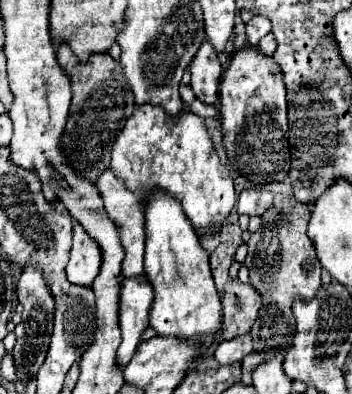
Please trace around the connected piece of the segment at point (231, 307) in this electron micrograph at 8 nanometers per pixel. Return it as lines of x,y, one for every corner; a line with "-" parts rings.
228,278
224,284
224,318
222,318
222,338
230,340
250,332
258,310
262,306
260,292
252,284

